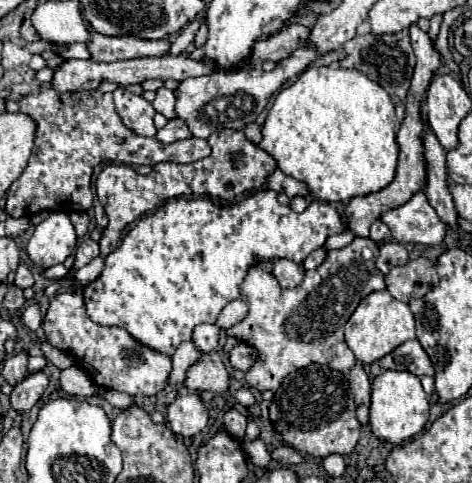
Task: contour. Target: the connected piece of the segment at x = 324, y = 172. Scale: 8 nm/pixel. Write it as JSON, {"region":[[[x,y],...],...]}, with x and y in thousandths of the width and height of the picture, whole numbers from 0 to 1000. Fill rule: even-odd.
{"region":[[[653,139],[627,172],[602,180],[581,205],[555,259],[559,288],[551,292],[551,304],[585,329],[597,358],[644,375],[661,408],[691,420],[737,420],[758,404],[814,391],[835,371],[843,346],[835,255],[839,234],[826,197],[797,168],[780,164],[754,143]]]}

